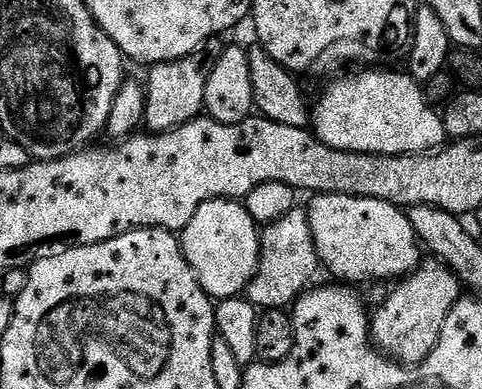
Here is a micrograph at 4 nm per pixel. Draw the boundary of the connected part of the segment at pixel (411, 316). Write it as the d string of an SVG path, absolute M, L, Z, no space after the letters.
M436 259L422 260L408 277L392 286L389 298L371 313L371 336L376 348L392 360L407 366L425 361L441 338L443 323L463 296L463 286L457 275Z

